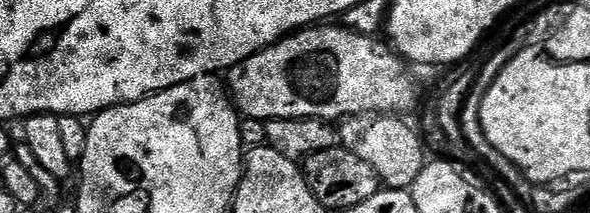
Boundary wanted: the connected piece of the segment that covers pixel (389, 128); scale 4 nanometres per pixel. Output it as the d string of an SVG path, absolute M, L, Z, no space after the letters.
M360 113L346 117L339 125L339 141L347 151L355 151L370 167L375 167L382 186L387 189L412 190L415 179L427 164L427 146L422 134L408 125L408 120L392 113Z

